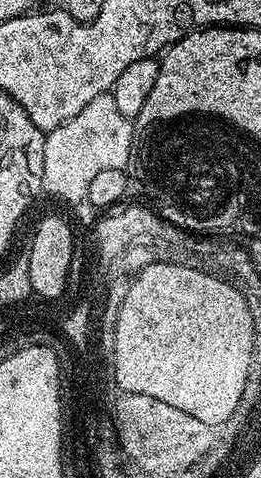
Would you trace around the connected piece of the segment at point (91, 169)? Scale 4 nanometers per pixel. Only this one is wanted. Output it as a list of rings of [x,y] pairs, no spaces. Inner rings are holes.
[[[112,93],[100,94],[77,116],[46,135],[42,191],[67,202],[82,203],[96,174],[104,169],[128,167],[132,139],[132,121],[119,112]]]

